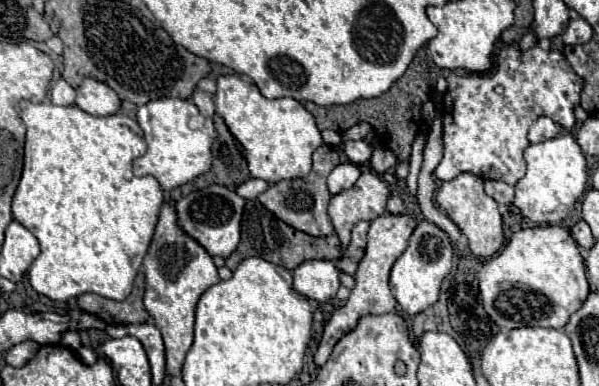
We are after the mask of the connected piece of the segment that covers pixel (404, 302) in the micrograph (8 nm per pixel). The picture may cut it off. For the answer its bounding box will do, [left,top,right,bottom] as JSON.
[391,221,453,315]

